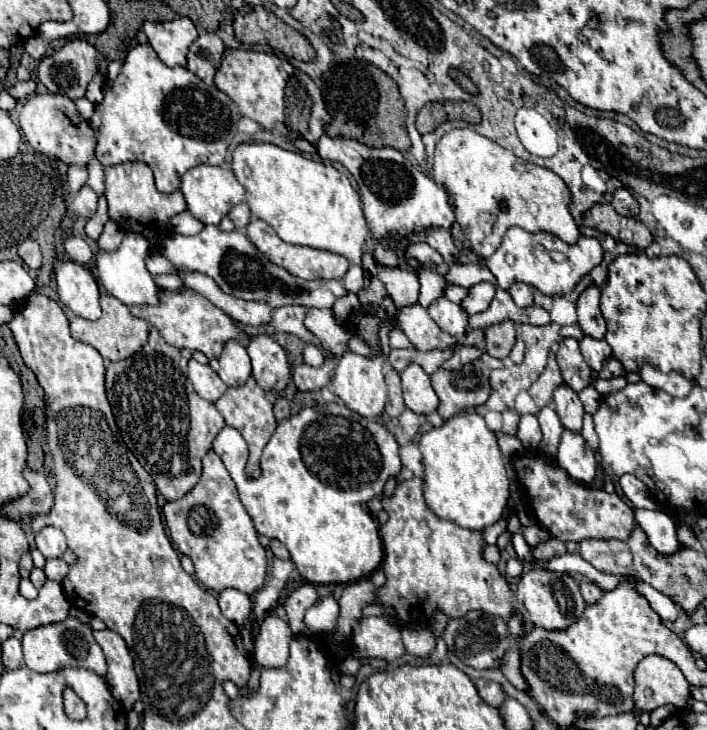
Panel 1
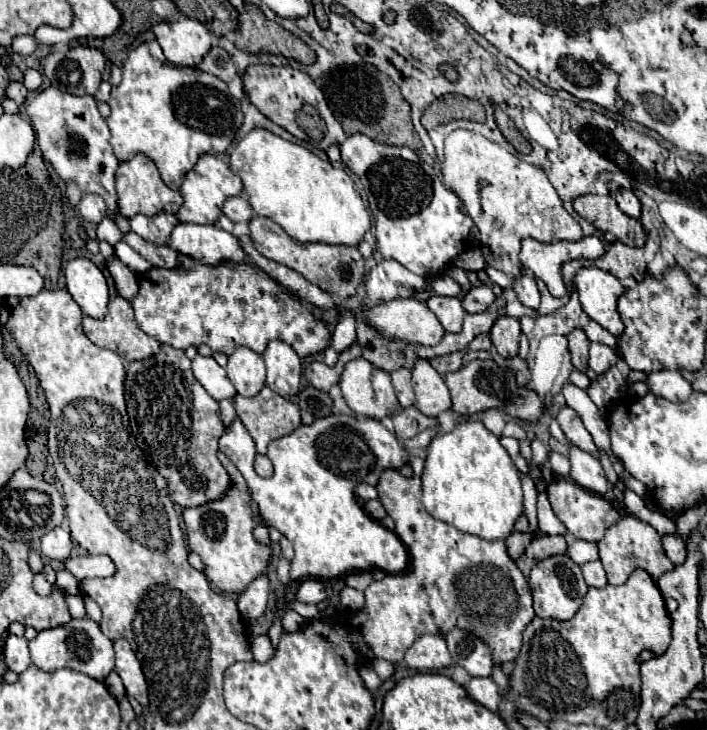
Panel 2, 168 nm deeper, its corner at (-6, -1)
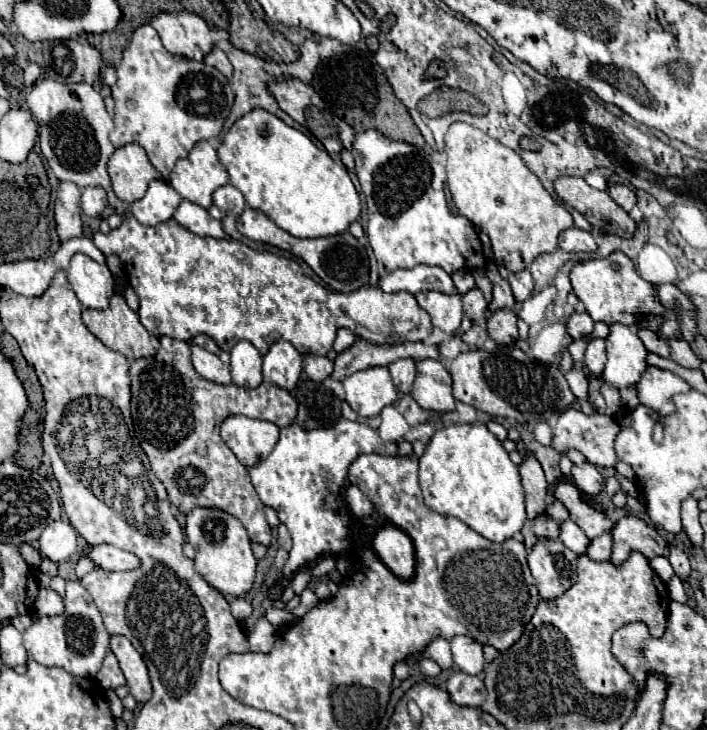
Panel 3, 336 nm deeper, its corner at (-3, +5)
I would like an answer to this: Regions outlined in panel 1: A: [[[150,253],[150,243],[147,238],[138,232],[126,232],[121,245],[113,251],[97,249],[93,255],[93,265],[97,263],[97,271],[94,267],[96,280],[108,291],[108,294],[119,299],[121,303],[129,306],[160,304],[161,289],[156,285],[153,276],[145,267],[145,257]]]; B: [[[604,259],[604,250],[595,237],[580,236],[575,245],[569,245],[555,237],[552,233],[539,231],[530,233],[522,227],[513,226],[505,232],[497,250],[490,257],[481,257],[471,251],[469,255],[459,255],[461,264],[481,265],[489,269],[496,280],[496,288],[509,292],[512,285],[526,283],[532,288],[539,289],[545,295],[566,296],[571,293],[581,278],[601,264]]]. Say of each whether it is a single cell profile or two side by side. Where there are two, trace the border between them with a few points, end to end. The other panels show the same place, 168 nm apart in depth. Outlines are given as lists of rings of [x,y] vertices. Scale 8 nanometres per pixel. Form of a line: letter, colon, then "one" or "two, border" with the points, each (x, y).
A: one
B: one

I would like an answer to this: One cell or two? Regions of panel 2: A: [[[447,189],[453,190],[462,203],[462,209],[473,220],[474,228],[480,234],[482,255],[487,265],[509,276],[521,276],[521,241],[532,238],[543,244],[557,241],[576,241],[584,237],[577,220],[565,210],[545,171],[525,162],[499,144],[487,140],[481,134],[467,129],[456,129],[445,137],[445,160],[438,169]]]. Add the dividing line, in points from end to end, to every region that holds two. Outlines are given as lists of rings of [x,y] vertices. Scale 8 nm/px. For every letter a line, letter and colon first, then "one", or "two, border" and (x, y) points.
A: one

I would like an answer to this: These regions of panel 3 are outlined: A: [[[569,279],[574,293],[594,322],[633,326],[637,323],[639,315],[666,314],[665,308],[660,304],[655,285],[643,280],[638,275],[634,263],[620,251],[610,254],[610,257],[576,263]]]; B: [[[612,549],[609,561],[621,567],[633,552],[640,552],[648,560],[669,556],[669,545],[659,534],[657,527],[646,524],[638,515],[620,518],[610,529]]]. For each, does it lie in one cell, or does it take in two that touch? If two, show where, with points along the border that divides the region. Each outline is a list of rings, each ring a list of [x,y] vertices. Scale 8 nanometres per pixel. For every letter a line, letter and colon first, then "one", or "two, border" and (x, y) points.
A: one
B: one

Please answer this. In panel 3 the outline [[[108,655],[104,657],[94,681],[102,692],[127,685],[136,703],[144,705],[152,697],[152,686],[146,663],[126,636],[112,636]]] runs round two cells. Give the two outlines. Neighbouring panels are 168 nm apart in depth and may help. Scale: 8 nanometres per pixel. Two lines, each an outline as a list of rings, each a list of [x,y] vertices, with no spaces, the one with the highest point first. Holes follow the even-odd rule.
[[[112,636],[110,649],[118,659],[118,665],[126,678],[129,694],[136,699],[136,703],[144,705],[152,697],[152,686],[146,663],[141,654],[135,650],[126,636]]]
[[[109,651],[108,655],[104,657],[94,681],[98,683],[102,692],[108,690],[114,691],[116,688],[126,685],[126,678],[118,665],[118,659],[112,651]]]

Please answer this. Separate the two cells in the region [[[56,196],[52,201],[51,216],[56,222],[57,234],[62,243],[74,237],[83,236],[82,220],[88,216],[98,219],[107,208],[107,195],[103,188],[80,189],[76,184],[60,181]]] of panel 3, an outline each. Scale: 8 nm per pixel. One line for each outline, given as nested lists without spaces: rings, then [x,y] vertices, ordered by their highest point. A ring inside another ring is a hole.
[[[60,181],[57,189],[55,199],[52,201],[51,216],[56,222],[59,239],[64,243],[66,240],[85,234],[80,220],[84,219],[79,206],[81,189],[68,181]]]
[[[88,187],[81,189],[80,209],[82,216],[94,216],[98,219],[101,212],[107,208],[107,195],[103,188]]]

